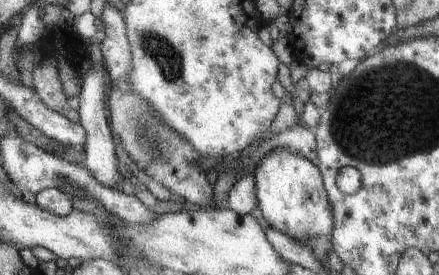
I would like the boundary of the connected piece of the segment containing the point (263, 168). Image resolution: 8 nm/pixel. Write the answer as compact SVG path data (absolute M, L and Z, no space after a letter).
M271 149L260 158L252 175L256 206L269 226L300 245L306 244L306 240L313 237L325 237L330 240L332 214L316 165L292 150Z

